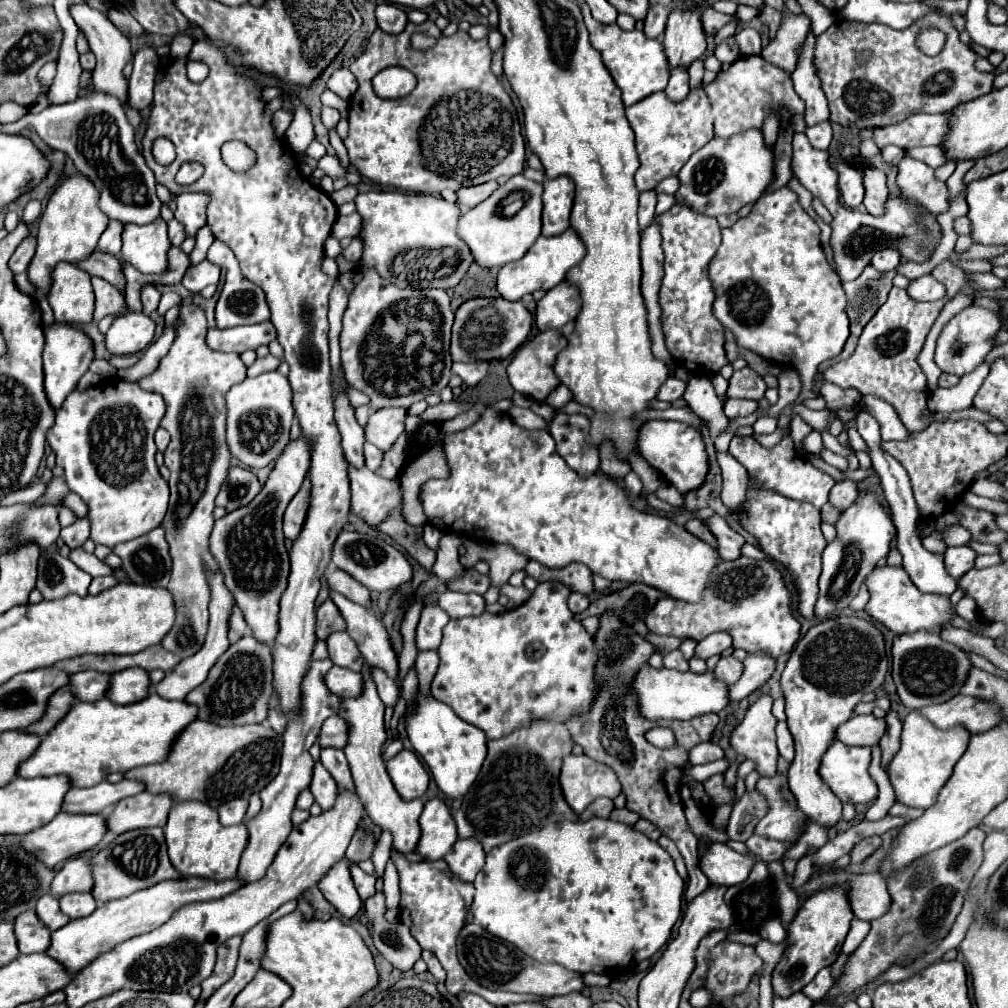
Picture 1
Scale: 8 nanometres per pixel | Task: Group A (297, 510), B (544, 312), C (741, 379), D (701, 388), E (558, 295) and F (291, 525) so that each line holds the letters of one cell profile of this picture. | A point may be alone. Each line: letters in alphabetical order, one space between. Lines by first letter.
A F
B E
C
D

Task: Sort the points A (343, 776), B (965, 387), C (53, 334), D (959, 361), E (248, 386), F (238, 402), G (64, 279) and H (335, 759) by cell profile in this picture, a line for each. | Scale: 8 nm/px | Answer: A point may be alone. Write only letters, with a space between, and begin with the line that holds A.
A H
B
C
D
E F
G

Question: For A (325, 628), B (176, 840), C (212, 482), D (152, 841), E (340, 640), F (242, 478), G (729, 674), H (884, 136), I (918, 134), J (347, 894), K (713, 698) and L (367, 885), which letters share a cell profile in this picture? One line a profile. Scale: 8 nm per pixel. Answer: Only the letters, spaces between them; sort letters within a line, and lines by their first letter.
A
B
C
D
E
F
G
H I
J
K
L

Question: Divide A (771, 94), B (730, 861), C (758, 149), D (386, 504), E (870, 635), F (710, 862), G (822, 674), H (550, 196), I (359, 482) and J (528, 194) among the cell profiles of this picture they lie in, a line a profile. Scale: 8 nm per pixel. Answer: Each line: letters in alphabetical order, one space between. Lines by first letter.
A
B F
C
D I
E G
H
J

